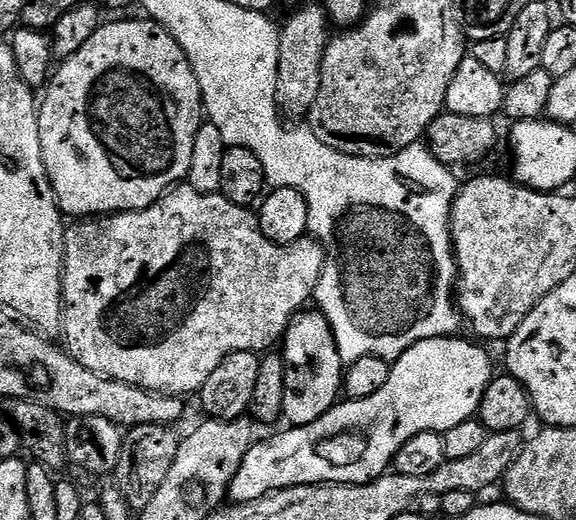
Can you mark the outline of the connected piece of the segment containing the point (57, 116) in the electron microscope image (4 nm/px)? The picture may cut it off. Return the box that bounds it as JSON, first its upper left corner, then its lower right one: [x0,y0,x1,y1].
[38,19,205,218]

